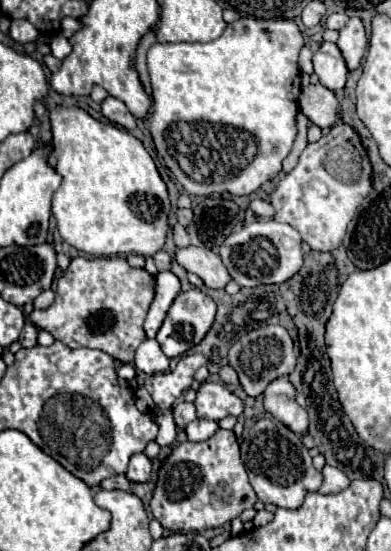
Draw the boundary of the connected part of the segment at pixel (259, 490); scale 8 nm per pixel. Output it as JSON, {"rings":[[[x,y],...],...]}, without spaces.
{"rings":[[[275,418],[255,422],[241,442],[241,460],[249,472],[249,482],[263,504],[275,504],[287,510],[301,508],[305,496],[321,488],[321,470],[313,466],[309,450],[301,442],[301,434],[289,430]]]}

